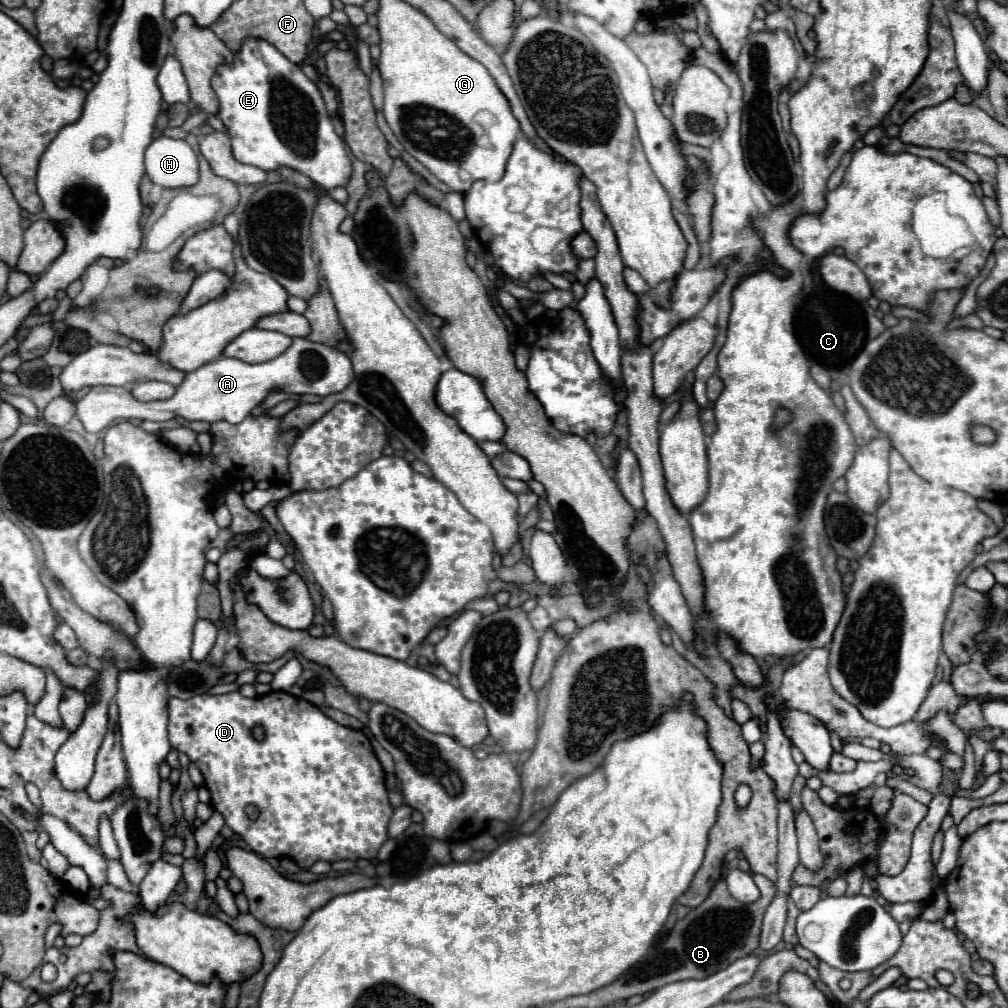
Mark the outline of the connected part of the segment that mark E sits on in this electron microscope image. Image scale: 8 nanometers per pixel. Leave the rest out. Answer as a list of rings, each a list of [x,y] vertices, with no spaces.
[[[246,37],[240,51],[234,53],[232,63],[218,65],[212,77],[212,89],[218,97],[218,117],[222,119],[226,133],[232,143],[232,153],[240,163],[260,167],[264,171],[276,167],[290,167],[310,177],[320,187],[344,187],[350,179],[350,159],[342,139],[332,127],[332,119],[326,111],[326,103],[320,95],[320,89],[310,81],[304,71],[284,57],[274,45],[264,39]]]

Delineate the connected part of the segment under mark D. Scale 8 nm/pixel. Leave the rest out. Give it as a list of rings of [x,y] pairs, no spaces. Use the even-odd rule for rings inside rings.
[[[232,691],[232,693],[226,693],[226,695],[196,695],[188,701],[182,701],[182,699],[170,699],[168,701],[168,711],[170,711],[170,723],[168,723],[168,733],[170,733],[170,743],[174,749],[186,753],[190,757],[190,761],[200,769],[200,773],[204,775],[204,783],[206,787],[210,789],[210,795],[212,795],[212,801],[210,805],[220,811],[226,819],[226,825],[238,833],[254,853],[262,855],[262,857],[290,857],[294,859],[300,867],[308,869],[314,861],[322,859],[322,861],[338,861],[338,859],[376,859],[376,853],[380,849],[380,845],[388,839],[388,833],[386,833],[386,827],[388,827],[388,819],[392,815],[392,807],[388,803],[388,791],[386,791],[386,785],[384,785],[384,769],[382,765],[378,763],[374,751],[372,751],[372,745],[368,741],[368,737],[362,733],[362,731],[354,731],[354,729],[348,729],[348,727],[342,727],[338,725],[336,721],[332,721],[330,717],[326,717],[318,707],[314,707],[312,703],[300,699],[300,697],[294,697],[290,693],[284,693],[284,691],[272,691],[268,695],[262,695],[262,697],[254,697],[254,699],[246,699],[242,697],[238,691]],[[254,725],[260,725],[264,727],[264,741],[256,741],[252,737],[252,727]],[[246,805],[256,805],[260,815],[258,819],[248,819],[248,815],[244,813],[244,807]]]

